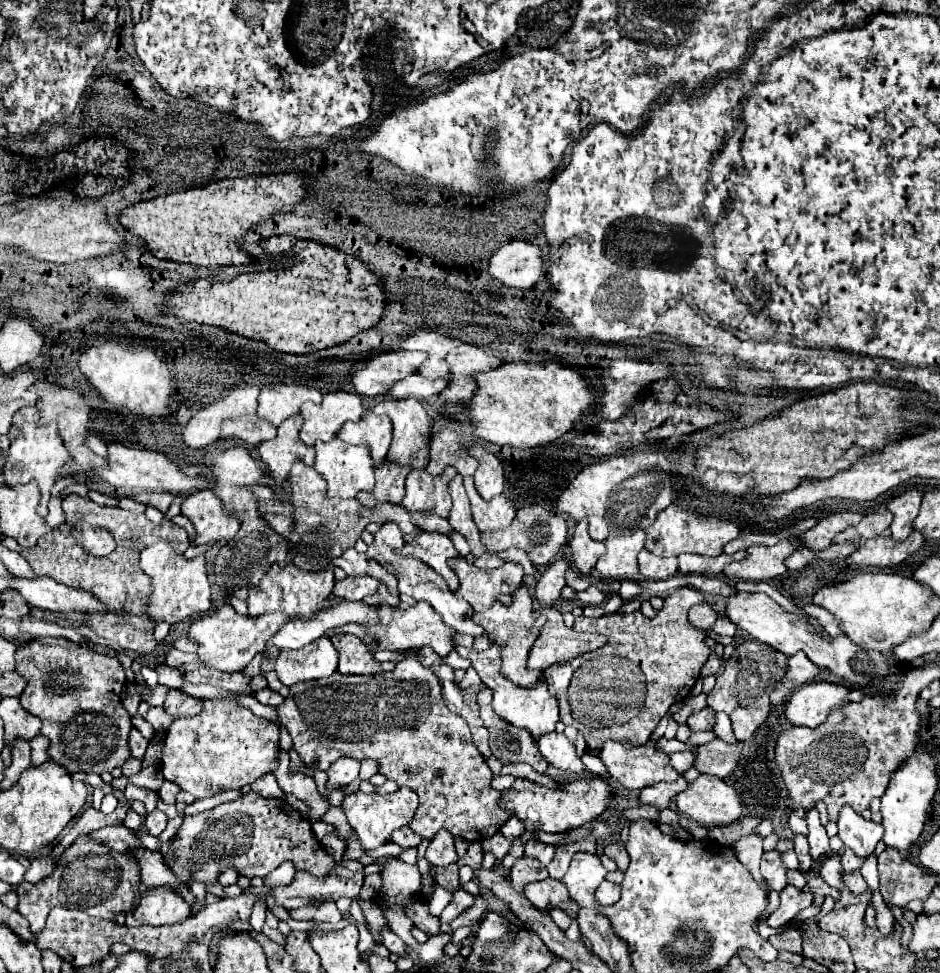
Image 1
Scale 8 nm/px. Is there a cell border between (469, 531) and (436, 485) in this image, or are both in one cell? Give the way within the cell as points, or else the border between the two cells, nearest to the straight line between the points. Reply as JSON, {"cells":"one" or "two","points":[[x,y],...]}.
{"cells":"two","points":[[448,517],[448,514],[450,513],[452,507],[452,499],[448,490],[448,484],[450,483],[450,480],[453,480],[456,477],[457,473]]}

